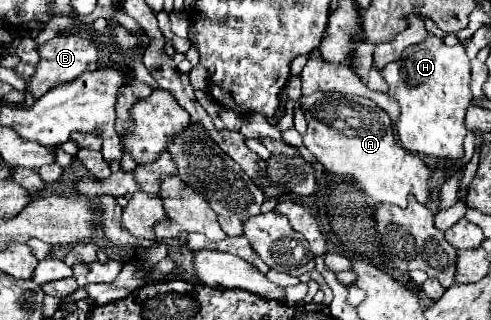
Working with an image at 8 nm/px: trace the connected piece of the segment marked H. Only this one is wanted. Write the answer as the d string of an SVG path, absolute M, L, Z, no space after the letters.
M427 35L423 43L411 45L405 55L383 69L389 83L389 95L399 101L401 119L397 123L397 137L407 151L429 157L463 157L463 139L467 129L463 125L465 109L473 101L471 95L471 63L461 43L449 47L439 37Z

